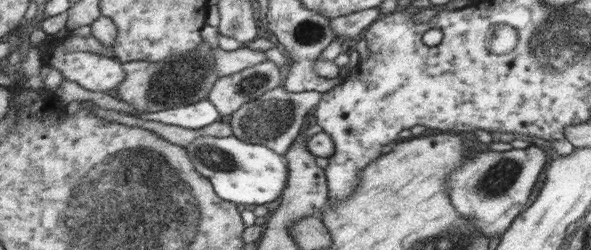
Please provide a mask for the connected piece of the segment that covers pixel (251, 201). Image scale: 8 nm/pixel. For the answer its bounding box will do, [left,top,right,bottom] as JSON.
[186,137,287,205]

